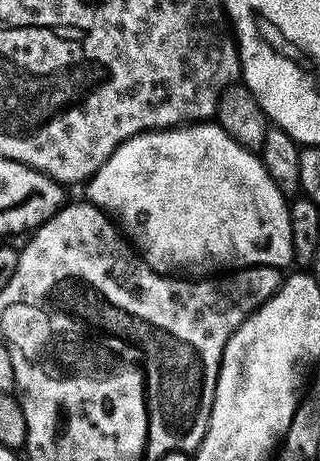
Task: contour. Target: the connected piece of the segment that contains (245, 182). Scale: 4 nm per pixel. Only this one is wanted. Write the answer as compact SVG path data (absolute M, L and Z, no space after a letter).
M201 122L199 124L189 124L178 128L165 128L163 132L143 132L140 136L130 138L126 142L122 142L118 146L118 150L114 150L114 154L110 154L110 158L106 158L106 162L92 175L92 179L87 181L88 188L87 199L95 204L101 212L107 214L122 229L123 235L134 245L141 260L145 260L155 272L163 272L165 276L174 276L177 278L204 278L209 274L220 274L225 270L235 270L237 268L253 268L254 266L270 266L271 268L287 269L287 264L293 263L292 259L292 239L290 238L290 218L288 217L289 201L278 190L278 186L274 186L274 182L270 178L270 174L266 174L264 164L261 162L259 155L255 151L244 148L238 142L234 142L234 138L230 138L230 134L226 134L226 130L222 130L220 125L215 122Z

